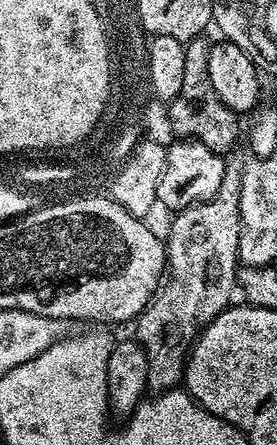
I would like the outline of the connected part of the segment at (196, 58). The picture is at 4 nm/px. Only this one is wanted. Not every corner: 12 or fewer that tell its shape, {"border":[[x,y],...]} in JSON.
{"border":[[185,42],[184,83],[168,102],[178,139],[223,155],[239,114],[212,91],[211,42]]}

